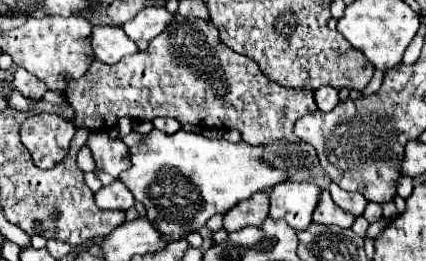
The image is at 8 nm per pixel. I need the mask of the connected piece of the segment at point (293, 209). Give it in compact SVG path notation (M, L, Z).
M278 183L270 191L270 217L284 219L296 231L308 229L318 195L320 187L314 183Z

